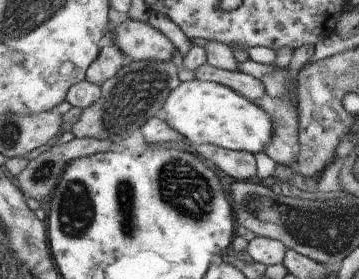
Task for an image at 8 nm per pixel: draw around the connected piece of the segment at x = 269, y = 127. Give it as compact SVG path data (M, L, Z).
M188 80L178 83L162 103L162 120L190 144L214 145L225 149L263 151L273 135L273 121L261 108L237 92L214 81Z

